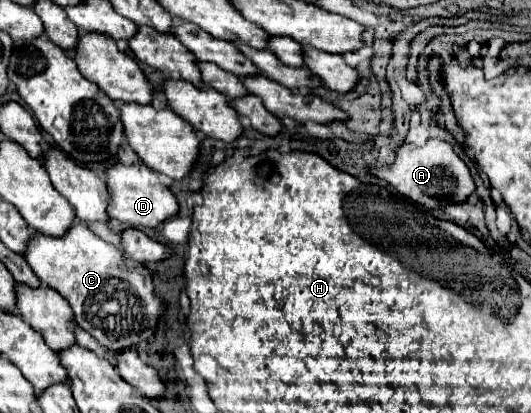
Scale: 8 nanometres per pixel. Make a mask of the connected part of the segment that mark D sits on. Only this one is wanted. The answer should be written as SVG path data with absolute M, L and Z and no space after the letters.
M115 161L105 171L105 183L109 191L109 219L129 223L131 227L157 227L159 223L171 219L179 211L175 195L163 181L159 181L155 173L151 173L151 169L145 163L137 161L127 167Z

